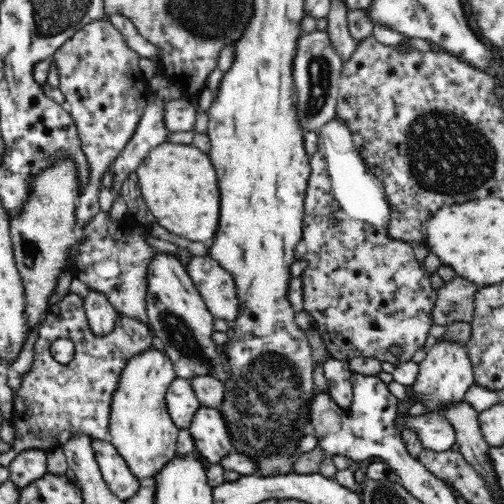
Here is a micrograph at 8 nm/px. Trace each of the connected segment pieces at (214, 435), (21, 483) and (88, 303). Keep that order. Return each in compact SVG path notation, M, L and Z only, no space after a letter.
M200 406L189 426L195 450L210 463L218 463L230 453L230 435L220 410Z
M30 449L16 455L9 464L9 480L20 491L28 488L32 482L40 480L47 473L46 470L47 451L41 449Z
M90 291L84 299L88 324L96 335L109 334L118 312L103 292Z

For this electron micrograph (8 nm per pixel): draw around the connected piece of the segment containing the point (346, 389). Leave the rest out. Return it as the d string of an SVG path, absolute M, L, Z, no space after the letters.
M328 357L325 364L323 365L325 377L329 384L329 394L336 405L348 413L351 411L351 404L353 399L353 386L352 386L352 375L353 372L350 370L347 362L334 359L334 357Z

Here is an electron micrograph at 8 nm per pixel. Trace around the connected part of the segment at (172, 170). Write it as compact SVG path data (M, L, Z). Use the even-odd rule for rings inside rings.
M163 142L155 146L136 170L144 201L156 221L170 233L188 241L209 243L215 236L220 217L220 194L216 182L216 171L209 155L203 154L194 145Z

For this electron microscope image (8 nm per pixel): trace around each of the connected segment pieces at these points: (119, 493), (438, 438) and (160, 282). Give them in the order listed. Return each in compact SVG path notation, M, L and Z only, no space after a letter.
M92 439L91 445L103 480L112 494L123 501L134 496L141 488L141 484L130 473L124 457L118 454L116 447L111 442L100 439Z
M426 412L420 415L406 415L404 429L414 431L422 449L434 452L450 450L455 443L455 432L450 421L440 413Z
M155 252L149 260L147 284L148 322L155 336L164 343L176 377L190 379L210 375L224 382L228 378L228 369L222 352L223 346L212 341L216 332L212 327L214 315L194 287L178 254Z

